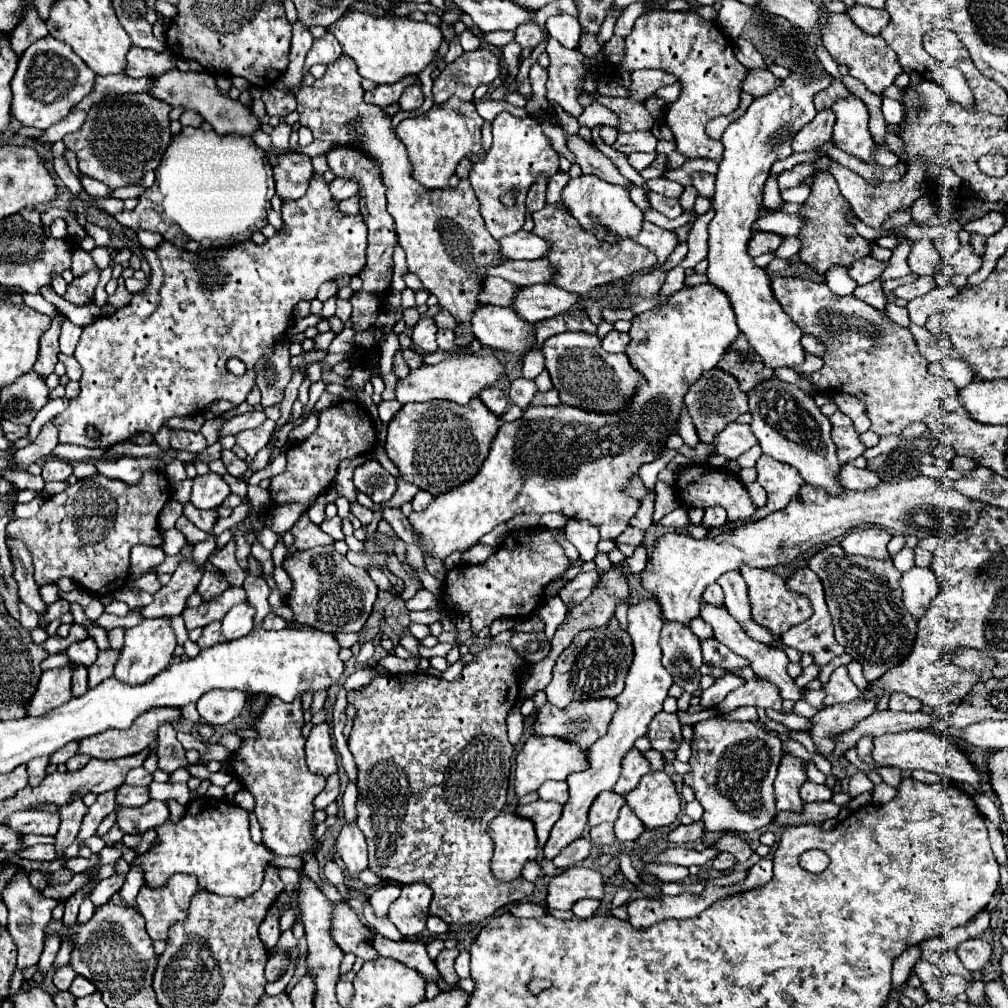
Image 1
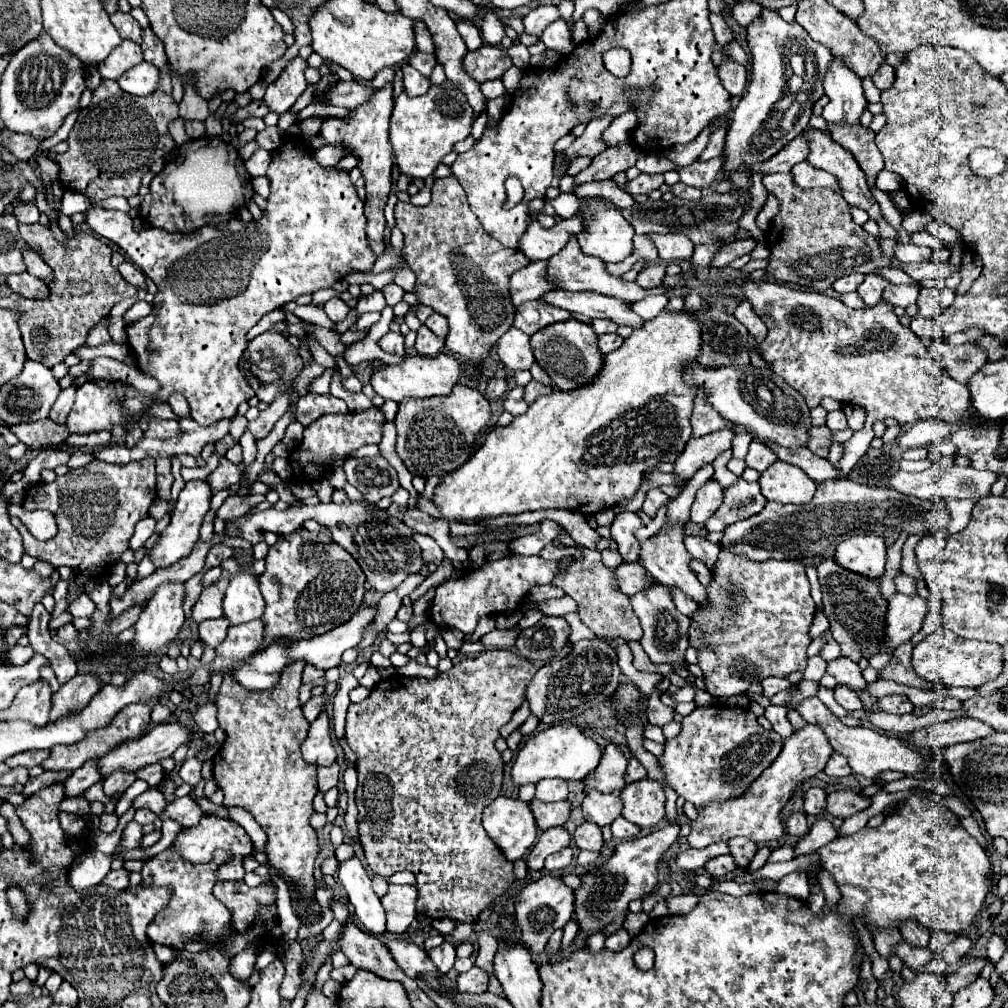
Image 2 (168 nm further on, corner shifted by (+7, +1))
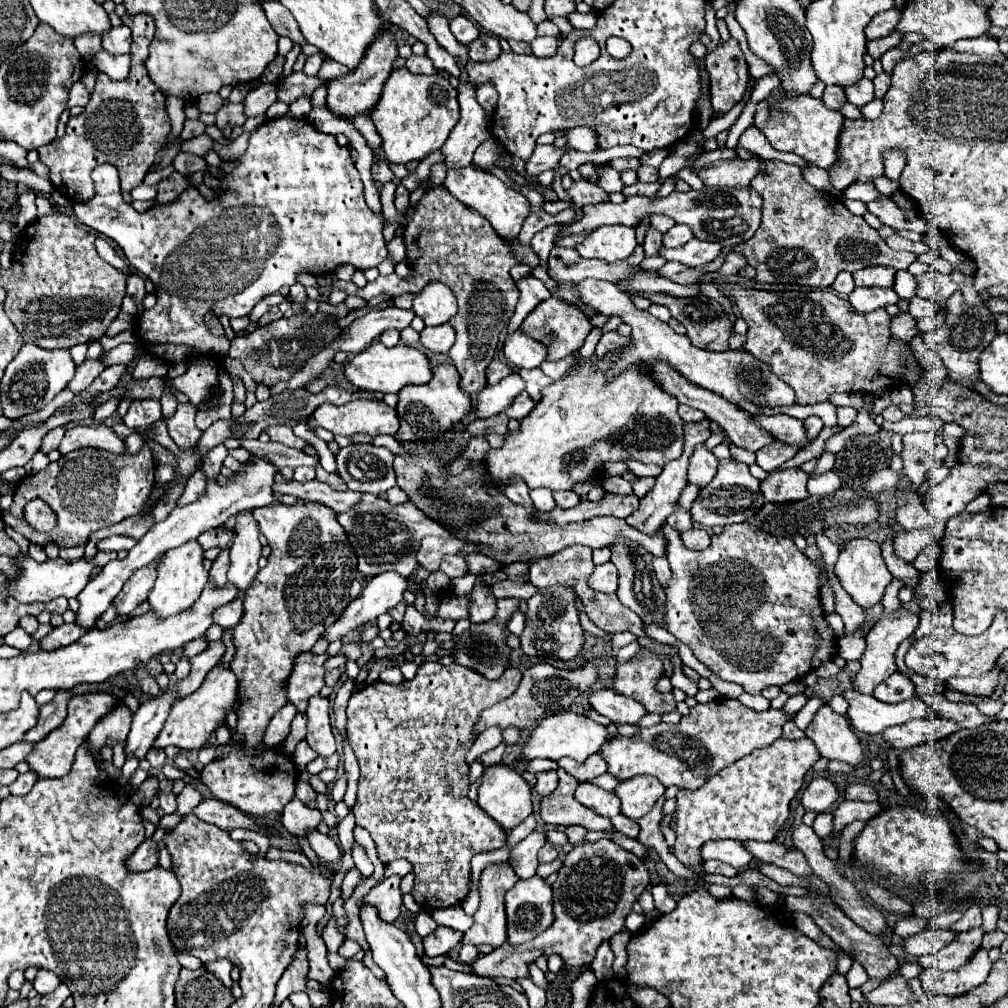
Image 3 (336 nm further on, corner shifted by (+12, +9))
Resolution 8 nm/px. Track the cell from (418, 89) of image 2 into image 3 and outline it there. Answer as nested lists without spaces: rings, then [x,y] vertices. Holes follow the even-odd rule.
[[[411,56],[407,58],[405,66],[413,72],[413,74],[435,74],[435,66],[427,56]]]

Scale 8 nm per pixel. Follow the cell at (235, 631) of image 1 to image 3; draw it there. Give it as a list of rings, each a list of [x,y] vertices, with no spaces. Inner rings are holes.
[[[245,510],[235,516],[235,538],[231,546],[231,568],[227,578],[239,586],[239,596],[245,594],[255,574],[259,572],[257,560],[261,558],[261,540],[259,524],[253,518],[251,510]]]

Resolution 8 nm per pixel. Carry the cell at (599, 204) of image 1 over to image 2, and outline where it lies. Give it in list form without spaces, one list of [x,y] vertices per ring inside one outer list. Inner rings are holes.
[[[588,196],[580,204],[576,214],[582,218],[582,224],[584,224],[582,232],[578,234],[578,242],[584,254],[592,254],[604,262],[620,262],[632,252],[632,236],[634,236],[632,224],[622,216],[622,210],[614,202]]]

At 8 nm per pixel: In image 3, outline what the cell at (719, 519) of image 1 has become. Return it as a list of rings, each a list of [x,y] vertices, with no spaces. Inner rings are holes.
[[[705,444],[695,446],[691,458],[689,458],[689,474],[687,480],[691,484],[697,486],[707,486],[707,482],[711,482],[711,478],[715,478],[715,466],[717,466],[717,458],[713,456],[711,450],[705,448]]]

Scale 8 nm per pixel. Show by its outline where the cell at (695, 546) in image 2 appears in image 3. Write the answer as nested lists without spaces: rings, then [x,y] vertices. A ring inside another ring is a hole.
[[[675,506],[671,518],[667,518],[667,524],[673,526],[675,530],[679,530],[679,532],[683,532],[687,528],[693,528],[693,520],[691,520],[689,512],[685,512],[681,506]]]

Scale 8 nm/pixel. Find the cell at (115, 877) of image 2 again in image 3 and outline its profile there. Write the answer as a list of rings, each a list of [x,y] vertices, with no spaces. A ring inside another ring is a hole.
[[[147,838],[139,850],[135,850],[135,856],[131,854],[131,862],[127,862],[131,870],[149,870],[155,864],[159,864],[159,848],[153,838]]]

